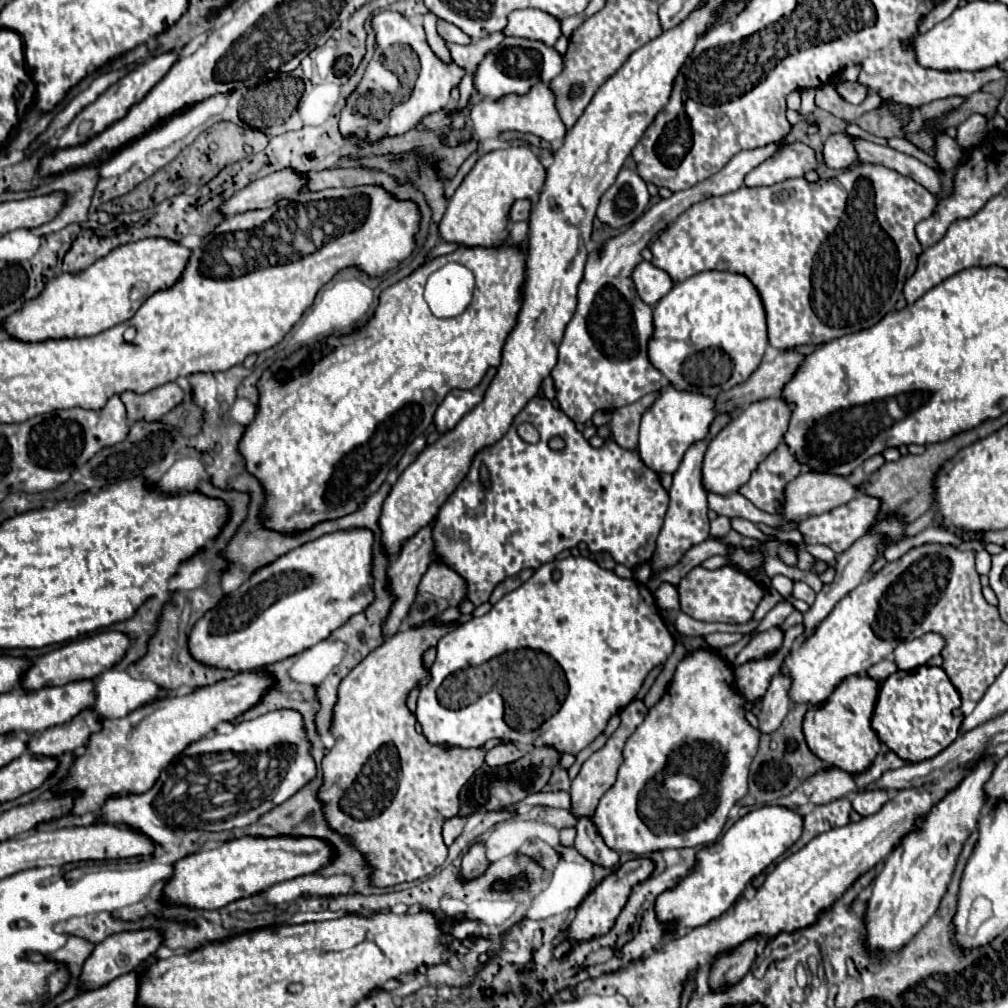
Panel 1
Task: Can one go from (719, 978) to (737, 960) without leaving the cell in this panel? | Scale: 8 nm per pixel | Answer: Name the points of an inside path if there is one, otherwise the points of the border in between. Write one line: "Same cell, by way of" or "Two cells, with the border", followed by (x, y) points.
Same cell, by way of (720, 969)

